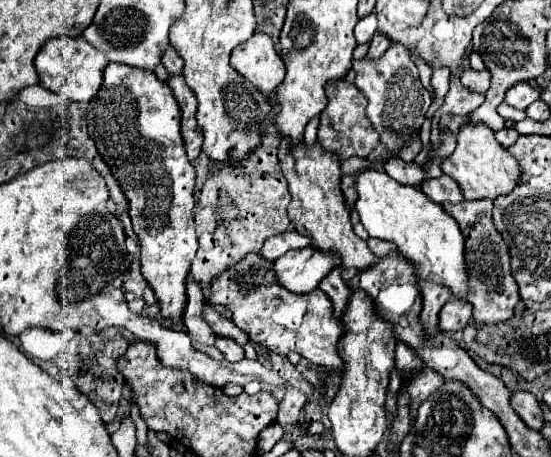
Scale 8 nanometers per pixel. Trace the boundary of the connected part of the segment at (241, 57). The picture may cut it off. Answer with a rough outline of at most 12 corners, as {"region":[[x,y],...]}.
{"region":[[256,32],[230,60],[266,94],[284,80],[272,38]]}

